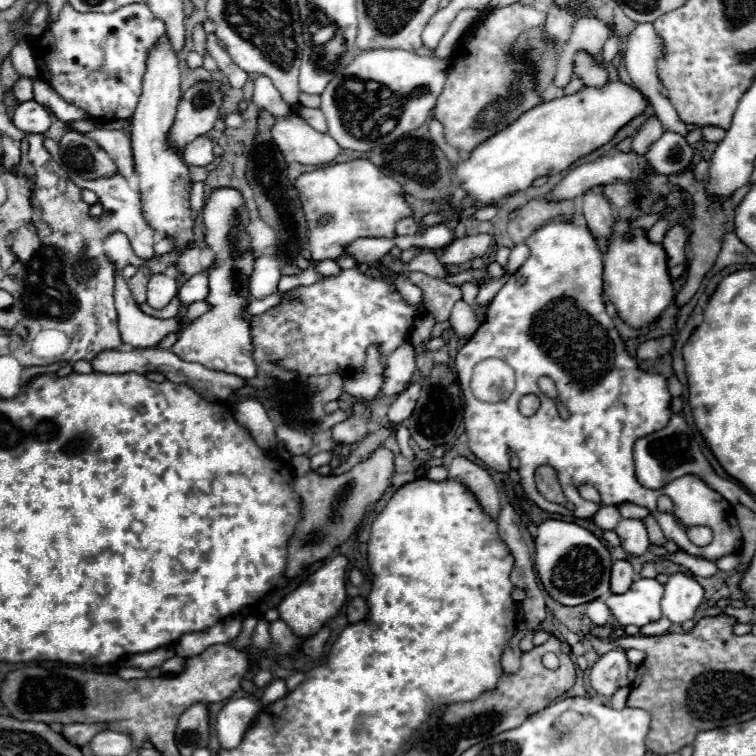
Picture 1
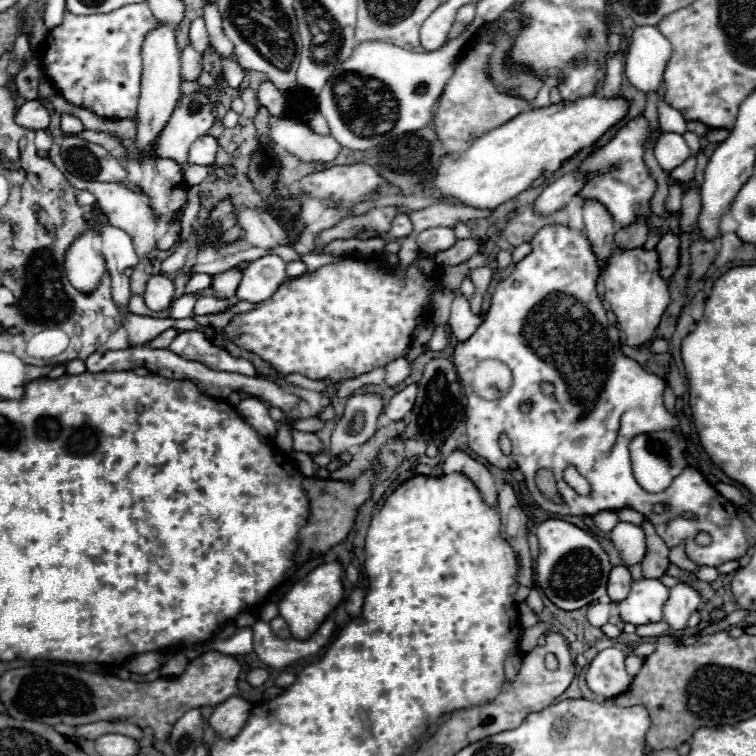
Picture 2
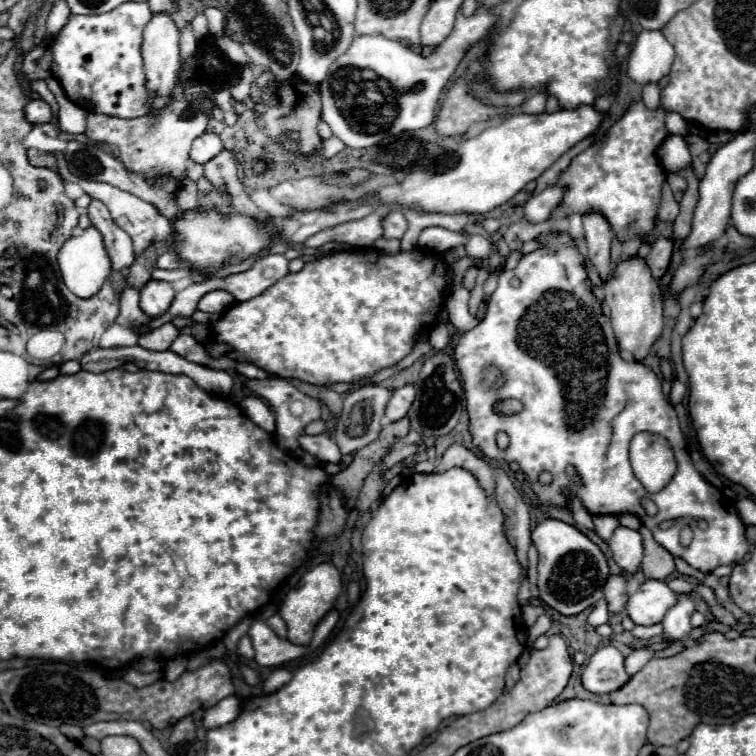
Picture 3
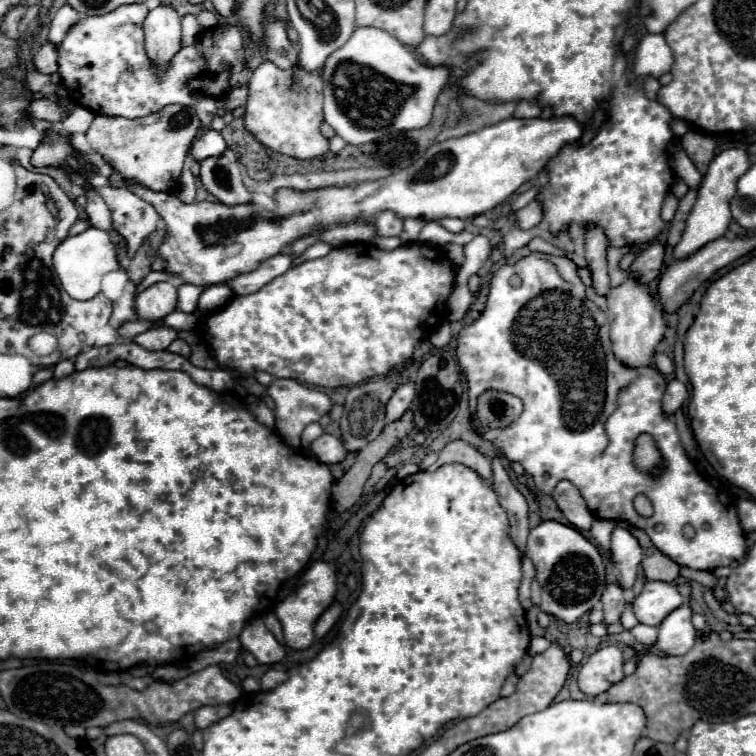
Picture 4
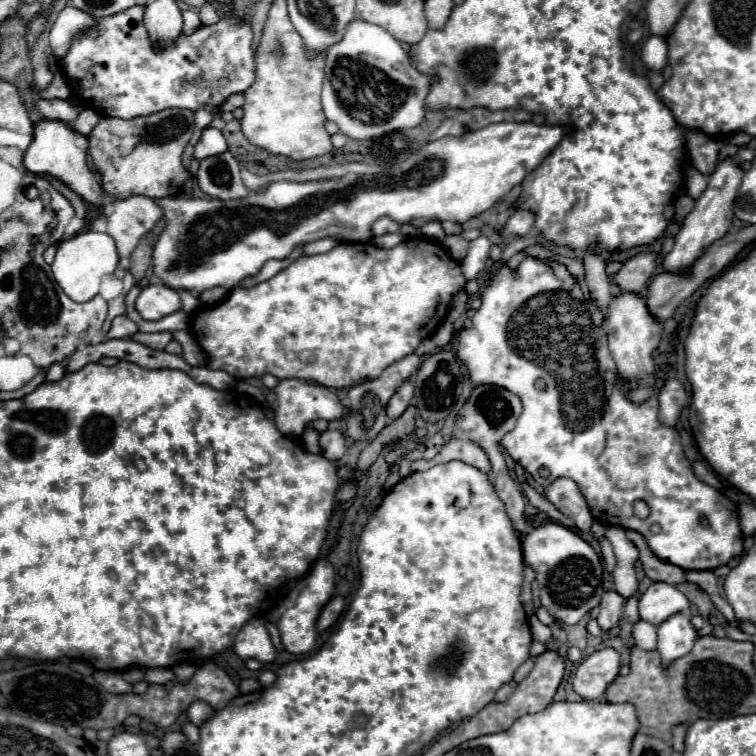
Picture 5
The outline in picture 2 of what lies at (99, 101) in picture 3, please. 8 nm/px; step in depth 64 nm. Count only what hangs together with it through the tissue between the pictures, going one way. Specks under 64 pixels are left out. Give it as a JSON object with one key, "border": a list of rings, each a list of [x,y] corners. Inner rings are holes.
{"border":[[[132,4],[114,10],[112,14],[76,16],[66,10],[60,26],[48,32],[42,42],[40,66],[52,86],[74,106],[84,106],[102,118],[134,118],[140,76],[142,76],[142,44],[158,20],[148,4]]]}

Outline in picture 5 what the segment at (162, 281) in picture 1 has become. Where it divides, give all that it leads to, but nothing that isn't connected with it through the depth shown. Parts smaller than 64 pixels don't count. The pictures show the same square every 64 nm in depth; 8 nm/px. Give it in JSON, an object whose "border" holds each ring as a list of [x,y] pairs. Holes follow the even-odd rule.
{"border":[[[160,282],[146,286],[136,298],[136,310],[144,320],[160,320],[180,308],[178,290],[168,290],[168,286],[160,286]]]}

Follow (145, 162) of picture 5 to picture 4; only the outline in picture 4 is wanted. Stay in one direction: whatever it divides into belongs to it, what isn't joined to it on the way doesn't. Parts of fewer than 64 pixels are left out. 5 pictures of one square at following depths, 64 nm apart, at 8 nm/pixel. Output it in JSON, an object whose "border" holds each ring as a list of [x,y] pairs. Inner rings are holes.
{"border":[[[172,104],[164,106],[164,110],[158,110],[156,114],[148,114],[144,118],[134,120],[98,114],[92,120],[86,138],[90,146],[116,168],[116,174],[110,178],[112,186],[120,186],[120,180],[124,178],[136,180],[150,190],[178,192],[184,160],[200,128],[202,124],[194,106]]]}

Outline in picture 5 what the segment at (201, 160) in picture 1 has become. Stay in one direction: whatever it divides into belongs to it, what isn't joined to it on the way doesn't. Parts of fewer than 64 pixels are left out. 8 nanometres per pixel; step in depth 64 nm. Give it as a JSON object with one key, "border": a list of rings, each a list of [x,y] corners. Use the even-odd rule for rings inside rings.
{"border":[[[206,128],[202,132],[202,138],[198,140],[198,144],[194,148],[194,158],[204,160],[208,156],[216,156],[216,154],[222,154],[226,150],[228,150],[228,146],[226,146],[222,132],[216,128]]]}

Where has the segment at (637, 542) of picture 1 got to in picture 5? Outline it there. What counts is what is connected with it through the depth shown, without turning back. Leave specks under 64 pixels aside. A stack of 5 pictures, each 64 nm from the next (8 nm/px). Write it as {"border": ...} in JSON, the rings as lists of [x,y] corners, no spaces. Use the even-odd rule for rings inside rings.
{"border":[[[610,526],[606,530],[608,540],[614,546],[616,554],[616,568],[614,568],[614,584],[616,592],[620,592],[624,598],[632,596],[638,590],[638,580],[635,570],[638,560],[638,550],[632,546],[632,542],[626,538],[626,530],[622,526]]]}

